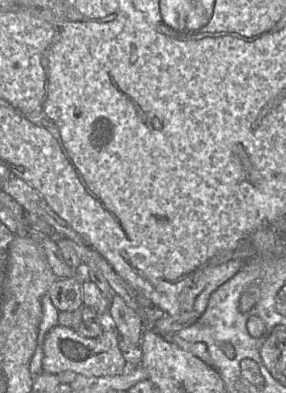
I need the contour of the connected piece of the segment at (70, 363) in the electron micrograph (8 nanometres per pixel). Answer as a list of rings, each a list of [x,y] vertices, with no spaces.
[[[57,324],[46,334],[43,344],[42,370],[50,374],[73,371],[87,377],[115,376],[129,367],[119,349],[119,334],[112,325],[105,327],[98,337],[85,337],[76,328]]]

